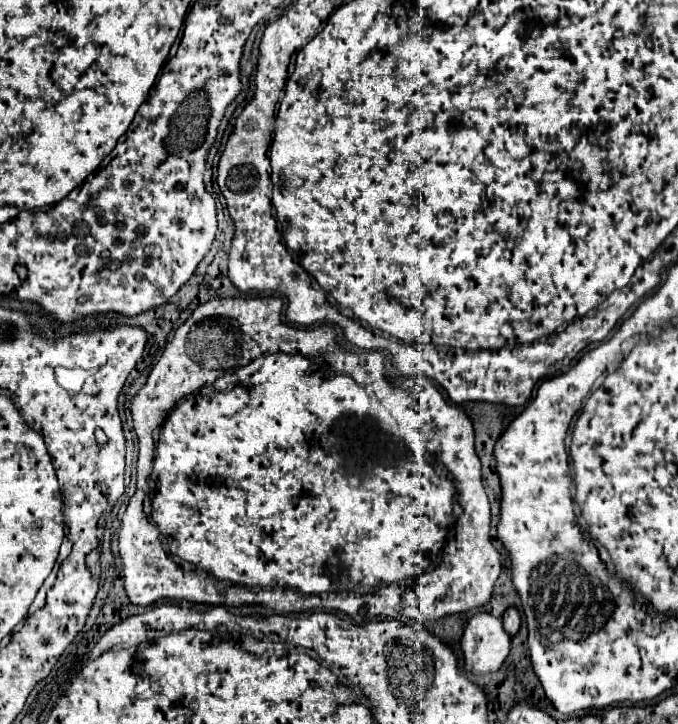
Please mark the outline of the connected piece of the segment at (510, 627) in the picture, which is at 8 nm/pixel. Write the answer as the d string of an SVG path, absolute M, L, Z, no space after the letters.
M508 608L504 612L504 630L508 636L516 636L518 628L520 628L520 614L518 614L518 610Z

